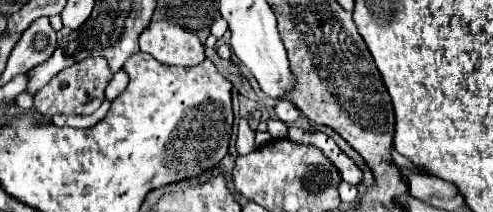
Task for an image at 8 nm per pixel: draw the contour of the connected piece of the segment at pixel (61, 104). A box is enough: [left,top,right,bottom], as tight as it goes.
[35,57,113,117]

